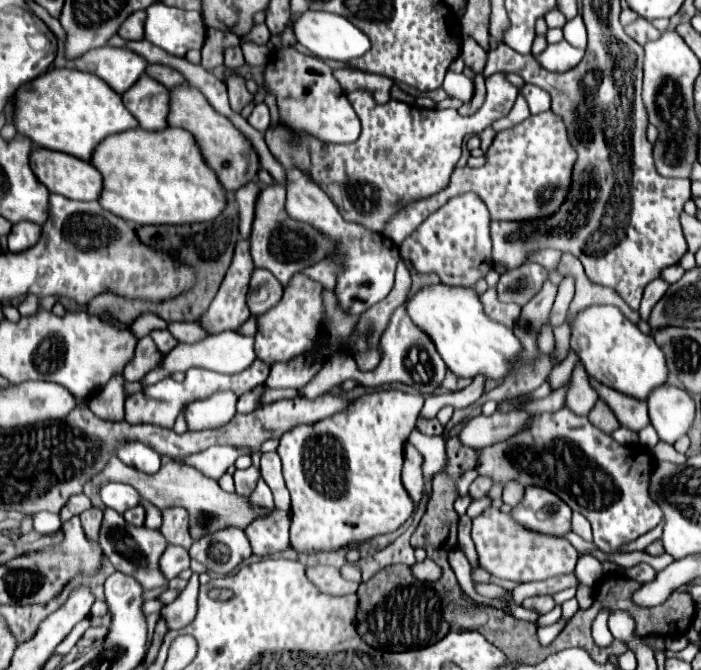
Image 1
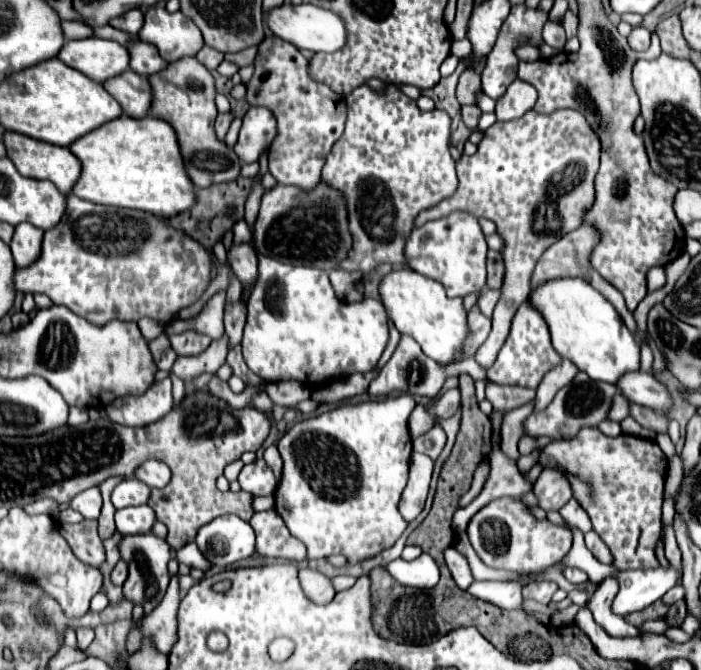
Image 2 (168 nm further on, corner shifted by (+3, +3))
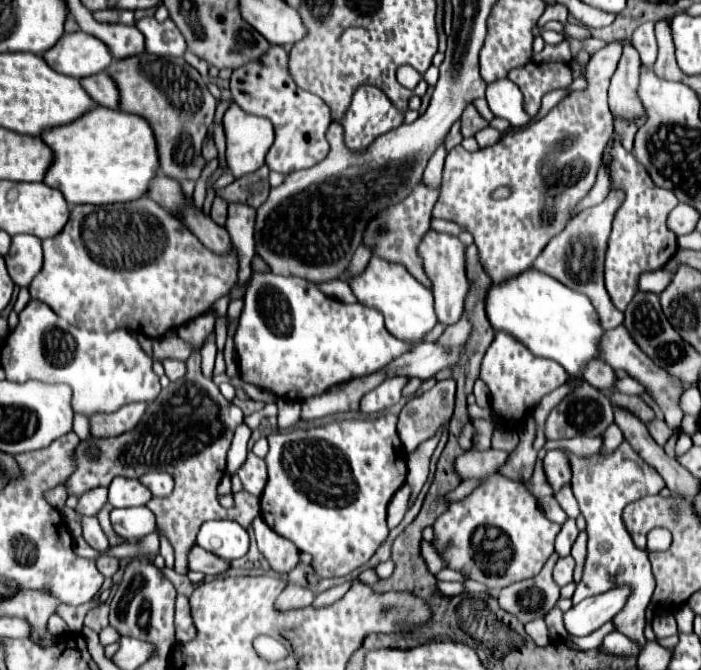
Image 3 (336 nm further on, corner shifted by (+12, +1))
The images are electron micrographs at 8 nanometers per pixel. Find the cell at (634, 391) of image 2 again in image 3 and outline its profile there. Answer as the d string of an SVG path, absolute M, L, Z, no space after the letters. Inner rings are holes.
M592 361L586 371L584 371L584 379L598 387L598 389L616 389L616 371L612 367L608 367L608 363L602 363L602 361Z

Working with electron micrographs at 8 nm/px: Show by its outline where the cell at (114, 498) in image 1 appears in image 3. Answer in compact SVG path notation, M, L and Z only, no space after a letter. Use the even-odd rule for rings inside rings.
M116 477L110 483L108 503L112 507L138 507L138 505L146 505L150 497L152 493L142 483L138 483L138 479Z

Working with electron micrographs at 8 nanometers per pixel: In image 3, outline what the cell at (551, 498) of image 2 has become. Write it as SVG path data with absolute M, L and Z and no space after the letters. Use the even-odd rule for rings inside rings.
M548 451L544 457L544 473L546 473L546 481L552 487L554 495L570 483L570 465L568 459L562 451Z

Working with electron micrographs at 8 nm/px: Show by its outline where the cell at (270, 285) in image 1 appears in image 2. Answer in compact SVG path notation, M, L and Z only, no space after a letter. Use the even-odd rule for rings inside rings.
M249 243L231 245L227 253L227 263L233 273L241 279L243 287L253 287L257 277L257 255Z

